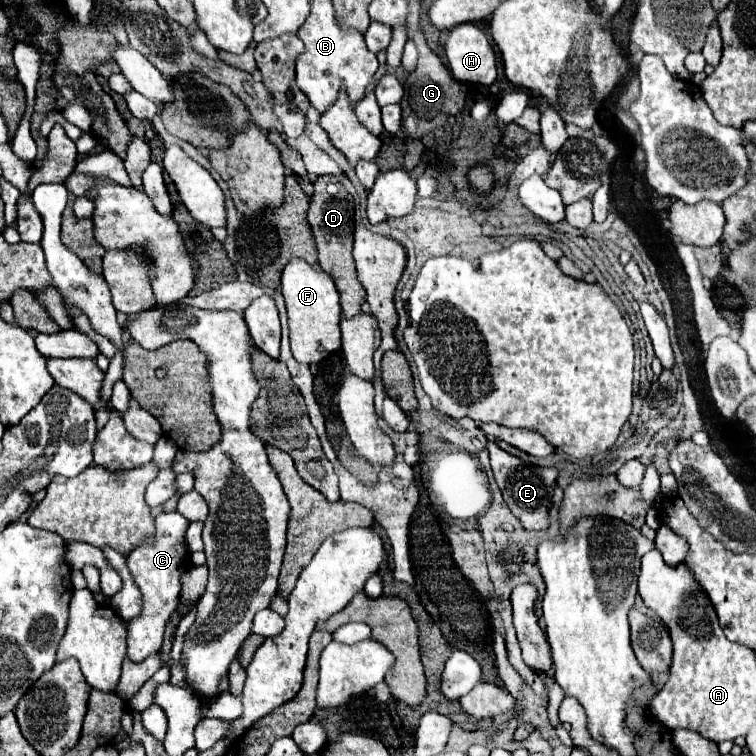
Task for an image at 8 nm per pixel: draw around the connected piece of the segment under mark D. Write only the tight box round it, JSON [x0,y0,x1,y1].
[308,176,366,316]

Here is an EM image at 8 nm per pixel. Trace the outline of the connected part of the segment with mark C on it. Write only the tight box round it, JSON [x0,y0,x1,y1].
[126,512,190,662]

